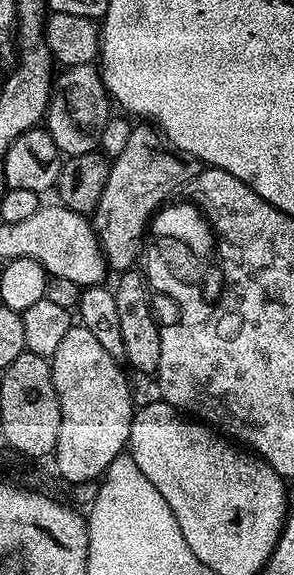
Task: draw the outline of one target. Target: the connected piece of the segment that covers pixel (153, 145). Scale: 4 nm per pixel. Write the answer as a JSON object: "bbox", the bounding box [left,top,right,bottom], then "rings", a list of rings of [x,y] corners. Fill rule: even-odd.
{"bbox":[91,128,199,271],"rings":[[[134,128],[127,148],[112,160],[107,175],[107,187],[103,187],[103,195],[99,199],[97,210],[91,215],[93,230],[97,232],[101,249],[105,253],[105,264],[110,270],[129,271],[136,266],[133,265],[136,261],[138,264],[143,253],[141,236],[144,233],[146,236],[147,230],[150,228],[150,218],[173,197],[171,195],[176,189],[184,190],[188,186],[189,180],[199,171],[198,162],[178,155],[172,148],[161,149],[162,142],[160,140],[157,142],[153,138],[154,130],[149,129]]]}

